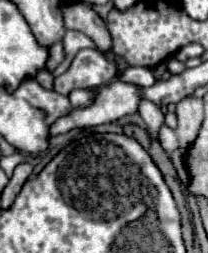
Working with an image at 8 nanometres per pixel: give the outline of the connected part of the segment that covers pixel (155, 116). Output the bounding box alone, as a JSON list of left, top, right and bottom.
[139,101,165,139]

